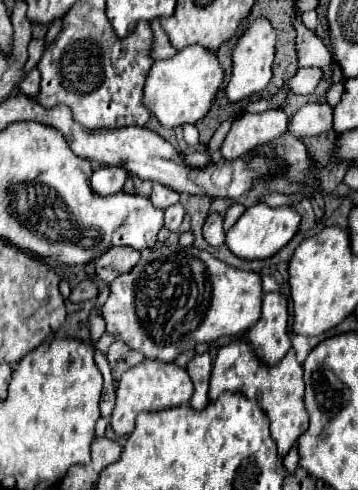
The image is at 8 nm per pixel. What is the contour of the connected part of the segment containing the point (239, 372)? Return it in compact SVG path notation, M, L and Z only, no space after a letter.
M236 339L228 345L222 345L218 349L216 359L214 359L208 399L214 401L224 391L238 391L244 397L256 401L264 409L266 417L270 419L270 433L272 433L272 439L278 447L280 457L286 457L286 453L296 443L300 433L308 429L308 413L304 409L302 365L296 361L292 349L288 351L286 359L282 359L274 367L268 367L256 359L254 349L242 339Z

